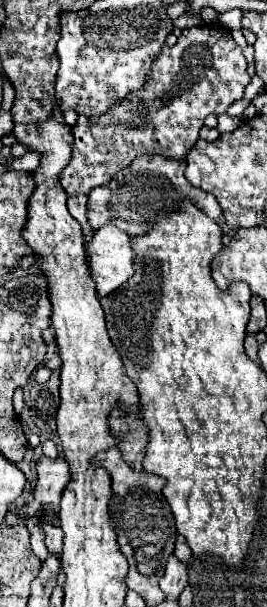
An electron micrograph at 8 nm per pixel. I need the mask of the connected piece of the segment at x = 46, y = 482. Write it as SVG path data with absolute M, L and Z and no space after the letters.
M59 453L55 459L49 459L43 455L37 461L35 469L37 469L37 477L39 477L35 493L33 493L35 499L43 507L51 507L53 511L59 511L61 491L69 483L69 465L67 465L63 453Z

